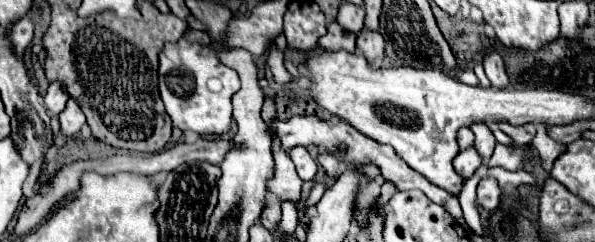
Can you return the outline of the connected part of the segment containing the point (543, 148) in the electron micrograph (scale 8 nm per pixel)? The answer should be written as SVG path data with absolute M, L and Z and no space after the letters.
M536 124L536 128L538 128L538 132L536 132L532 144L534 144L534 148L538 150L538 154L542 158L542 168L546 172L550 172L552 170L552 164L556 162L556 158L564 154L564 146L566 144L560 144L560 142L548 138L548 126Z

